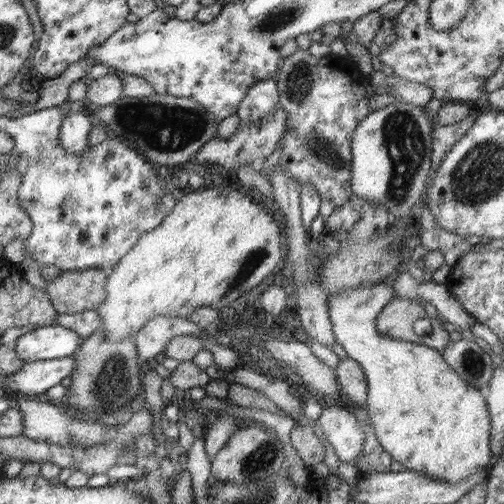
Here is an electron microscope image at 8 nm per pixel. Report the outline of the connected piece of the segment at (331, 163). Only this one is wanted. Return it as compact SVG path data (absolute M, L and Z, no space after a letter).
M296 49L296 51L282 58L275 77L279 90L279 106L286 111L286 134L282 136L278 146L282 148L282 158L278 166L282 166L287 174L290 174L300 185L310 182L316 188L321 199L331 199L336 207L351 200L350 176L351 176L351 146L352 137L358 124L368 116L370 98L374 95L367 94L370 86L369 76L364 75L356 62L347 58L348 67L338 66L342 64L342 57L328 54L324 57L314 57L310 51Z

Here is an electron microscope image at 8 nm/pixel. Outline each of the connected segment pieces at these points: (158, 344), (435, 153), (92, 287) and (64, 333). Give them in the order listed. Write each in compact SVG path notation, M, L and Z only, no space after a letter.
M158 315L158 317L146 322L144 327L140 327L140 331L133 334L132 340L136 345L139 360L148 367L160 353L165 352L165 348L174 336L180 334L202 336L206 332L189 318L176 315Z
M472 113L466 116L463 121L460 121L453 125L442 126L442 124L433 123L432 129L432 146L431 146L431 174L438 169L442 158L445 153L448 152L452 145L458 142L458 139L462 138L468 129L472 126L475 121L475 117Z
M93 268L63 271L60 276L47 282L45 292L59 314L96 310L106 301L108 272Z
M62 325L36 327L12 343L24 362L70 357L80 346L80 336Z

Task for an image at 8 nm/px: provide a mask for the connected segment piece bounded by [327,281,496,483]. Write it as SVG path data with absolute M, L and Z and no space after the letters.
M384 282L374 287L357 287L338 295L331 295L328 297L328 314L329 319L332 325L332 330L335 336L335 340L344 347L346 354L351 359L356 360L358 364L362 367L364 374L366 376L366 384L367 384L367 410L368 416L372 423L374 423L374 431L376 439L378 443L384 447L386 452L392 455L392 459L397 460L402 463L404 469L408 469L411 471L416 471L420 473L424 473L424 475L428 475L430 477L434 477L434 479L440 479L442 481L446 481L446 483L458 483L462 481L462 479L470 479L470 476L474 475L474 473L480 471L480 469L484 469L484 467L491 468L495 464L495 460L492 456L492 449L490 448L490 430L491 430L491 422L490 422L490 411L488 411L488 405L486 405L486 399L484 395L482 395L482 391L478 389L478 387L474 387L474 385L470 385L470 383L466 383L465 380L462 380L462 377L456 373L456 371L450 369L448 367L448 363L442 357L442 353L440 351L435 351L434 349L427 347L422 343L414 343L408 341L402 341L400 339L392 339L392 337L386 337L380 335L378 333L378 329L376 329L376 320L378 318L379 312L382 312L384 306L391 302L396 297L392 282Z

